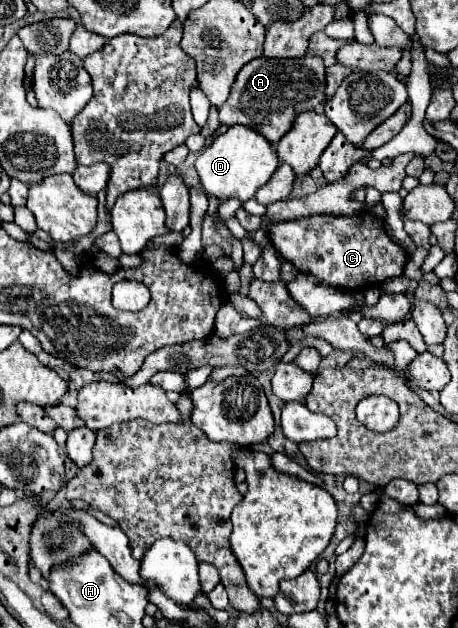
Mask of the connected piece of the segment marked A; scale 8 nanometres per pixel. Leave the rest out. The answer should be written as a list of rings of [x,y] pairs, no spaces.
[[[307,54],[291,60],[255,58],[237,74],[227,102],[219,108],[219,122],[225,126],[243,124],[275,146],[291,130],[299,112],[317,110],[325,102],[325,86],[325,66],[319,56]]]

